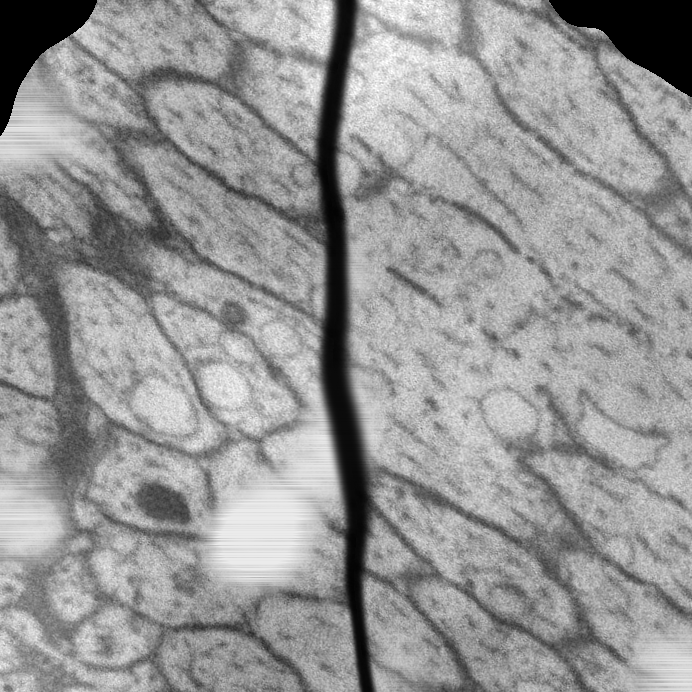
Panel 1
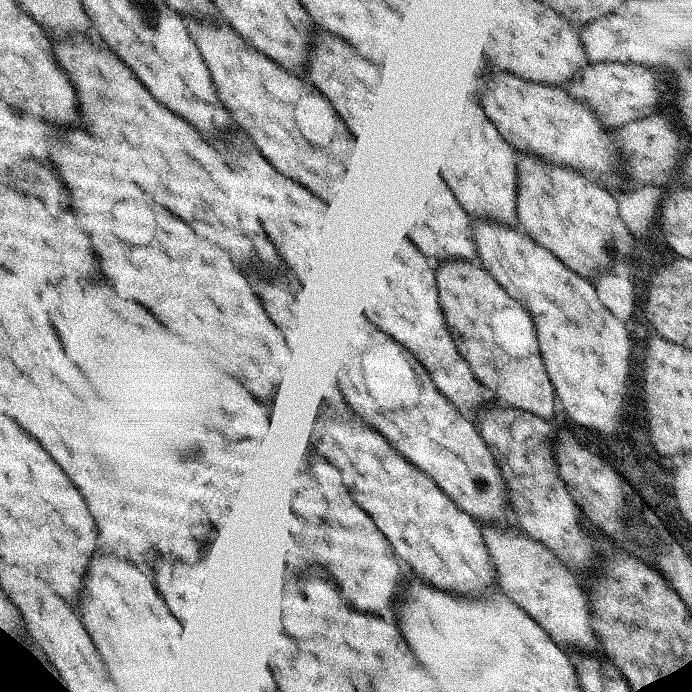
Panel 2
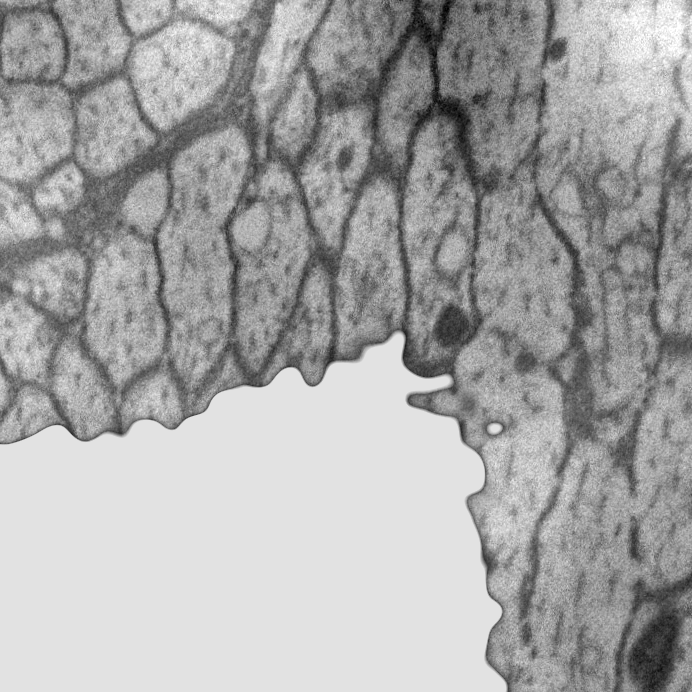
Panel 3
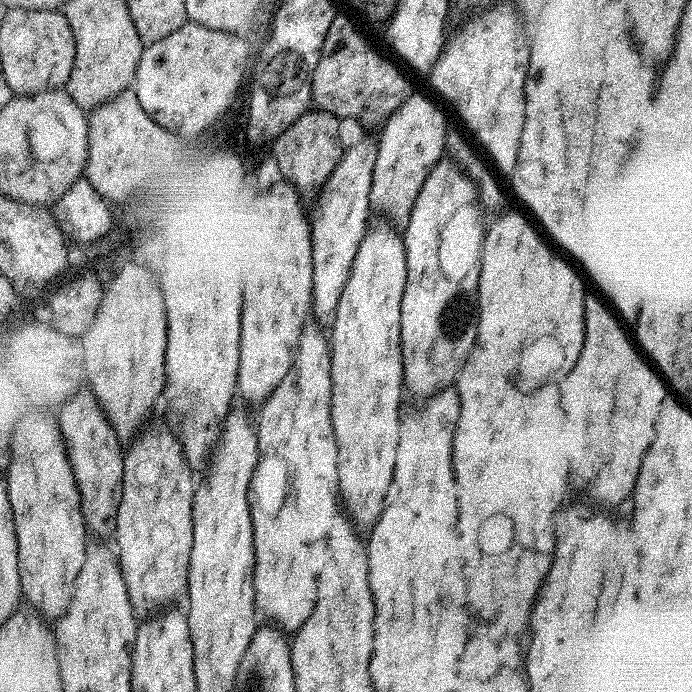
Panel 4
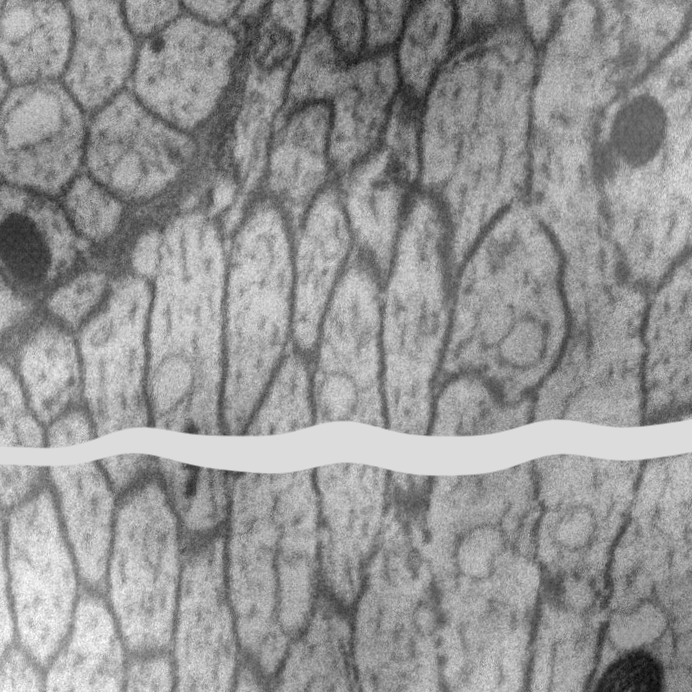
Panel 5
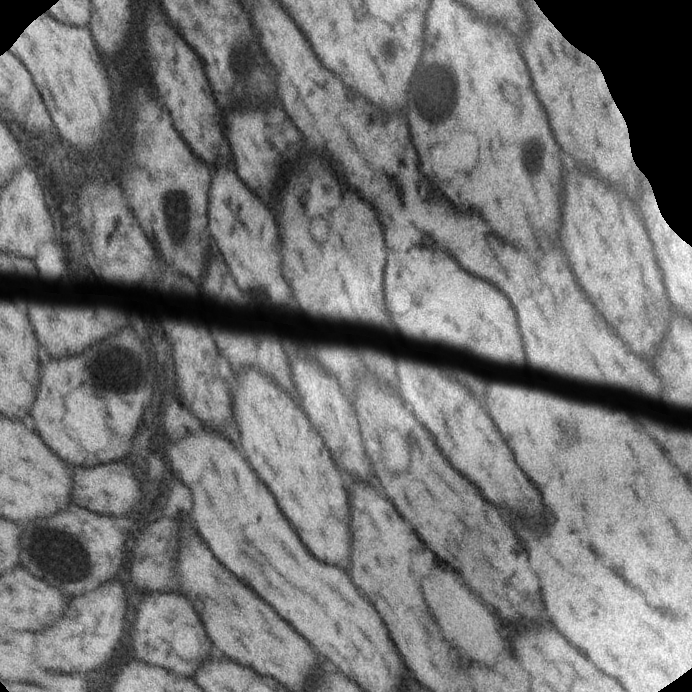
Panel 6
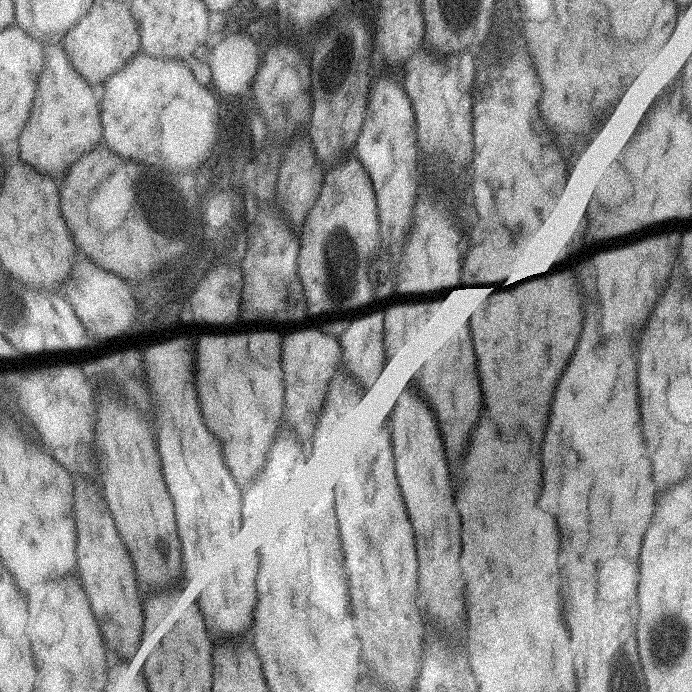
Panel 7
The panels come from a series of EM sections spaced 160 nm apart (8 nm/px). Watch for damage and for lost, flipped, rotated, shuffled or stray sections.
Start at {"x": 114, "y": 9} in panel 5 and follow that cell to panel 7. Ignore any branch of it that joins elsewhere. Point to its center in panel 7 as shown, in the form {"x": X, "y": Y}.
{"x": 66, "y": 121}

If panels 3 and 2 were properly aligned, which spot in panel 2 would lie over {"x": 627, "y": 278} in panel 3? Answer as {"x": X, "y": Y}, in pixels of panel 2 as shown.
{"x": 156, "y": 544}

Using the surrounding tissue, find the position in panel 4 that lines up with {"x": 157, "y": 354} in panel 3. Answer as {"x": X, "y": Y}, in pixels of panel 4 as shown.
{"x": 163, "y": 349}

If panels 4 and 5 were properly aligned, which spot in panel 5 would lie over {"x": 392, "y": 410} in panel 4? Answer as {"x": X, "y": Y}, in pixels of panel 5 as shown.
{"x": 380, "y": 384}

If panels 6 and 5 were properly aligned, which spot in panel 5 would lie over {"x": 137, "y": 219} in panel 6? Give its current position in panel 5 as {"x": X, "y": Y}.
{"x": 346, "y": 16}

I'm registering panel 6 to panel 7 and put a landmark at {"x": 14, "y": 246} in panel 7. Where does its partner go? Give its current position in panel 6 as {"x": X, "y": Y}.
{"x": 40, "y": 512}

